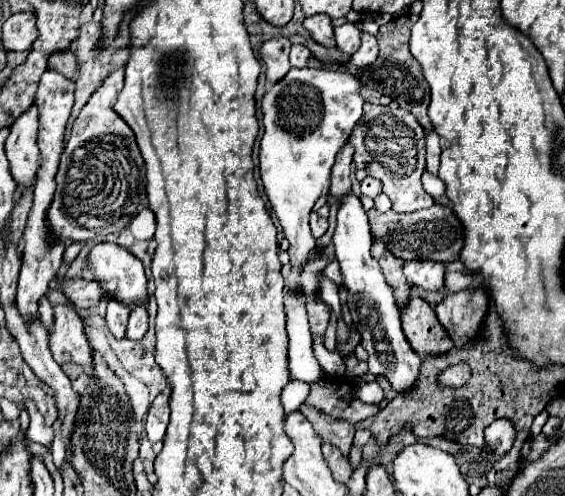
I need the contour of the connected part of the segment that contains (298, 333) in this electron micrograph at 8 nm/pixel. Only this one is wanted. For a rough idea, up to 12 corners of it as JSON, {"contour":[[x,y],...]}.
{"contour":[[293,68],[261,100],[261,180],[289,242],[289,372],[325,378],[301,272],[309,212],[363,112],[353,72]]}

